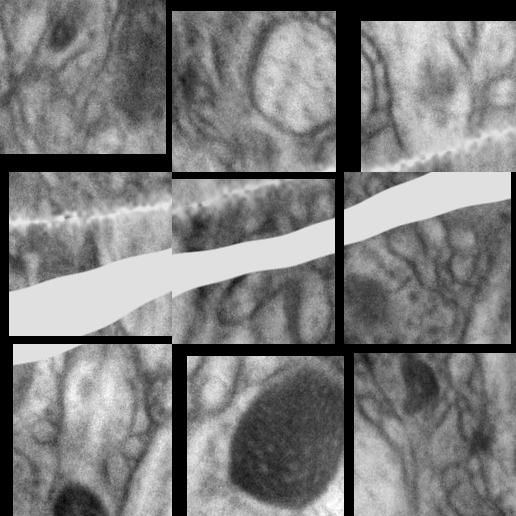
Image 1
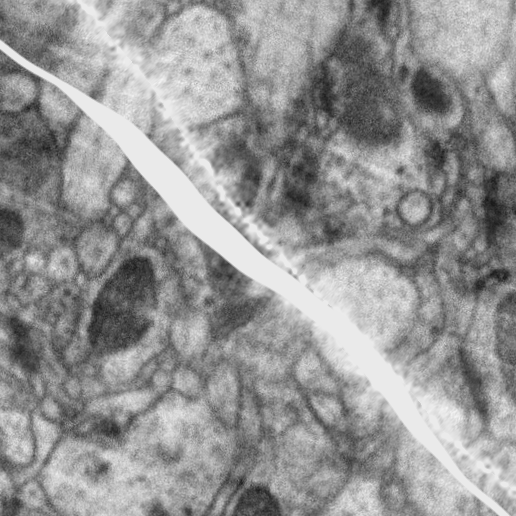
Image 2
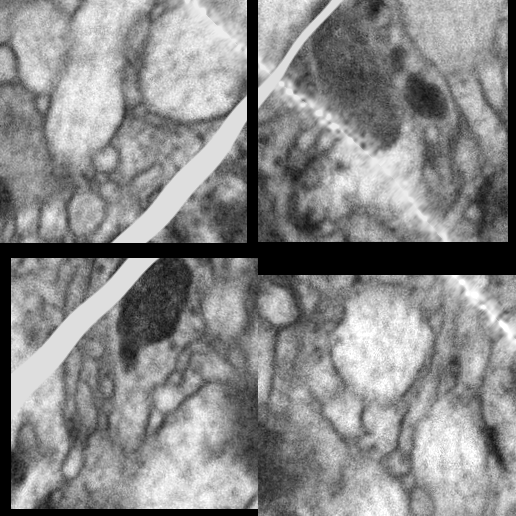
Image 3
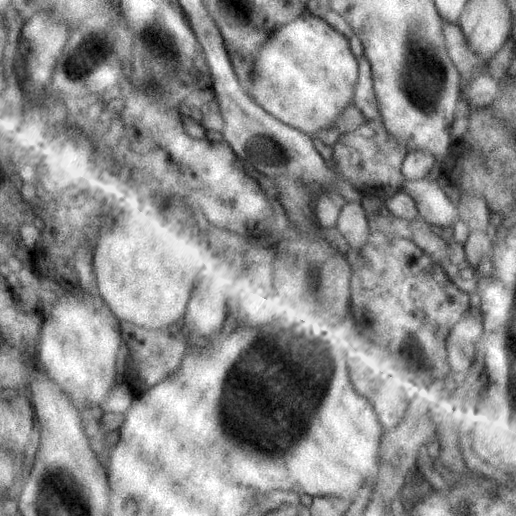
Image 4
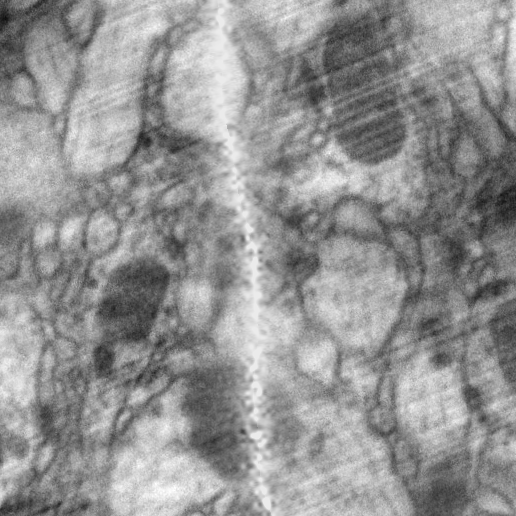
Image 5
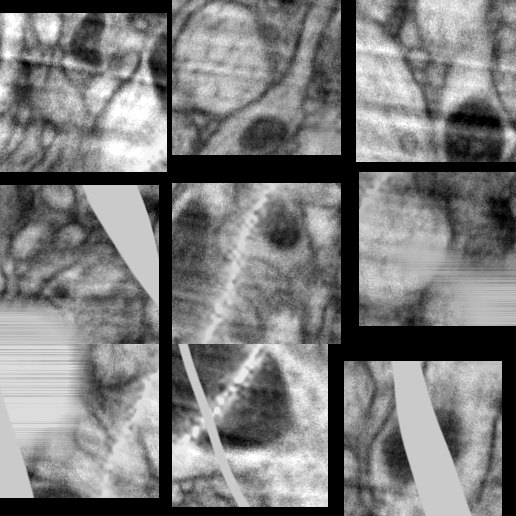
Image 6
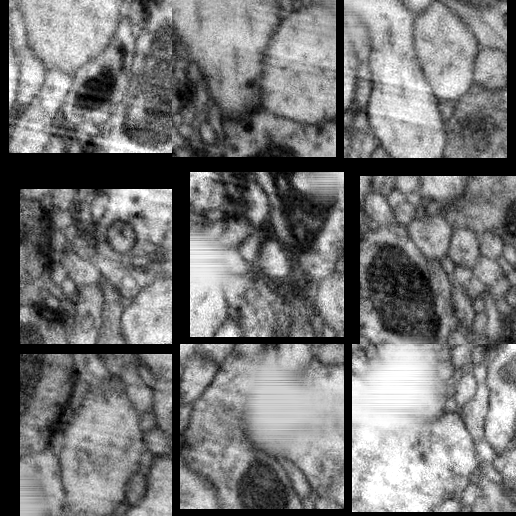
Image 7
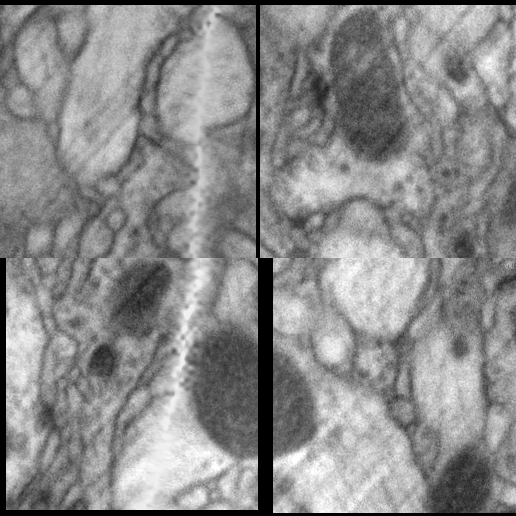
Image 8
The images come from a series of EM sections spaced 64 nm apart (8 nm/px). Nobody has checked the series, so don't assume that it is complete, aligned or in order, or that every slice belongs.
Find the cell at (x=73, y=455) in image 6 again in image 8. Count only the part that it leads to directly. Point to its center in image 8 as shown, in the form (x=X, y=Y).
(x=291, y=312)

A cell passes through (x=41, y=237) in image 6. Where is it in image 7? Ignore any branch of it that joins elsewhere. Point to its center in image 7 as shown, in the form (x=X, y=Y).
(x=464, y=248)

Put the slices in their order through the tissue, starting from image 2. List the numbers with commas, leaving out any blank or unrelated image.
2, 7, 3, 5, 8, 1, 6, 4

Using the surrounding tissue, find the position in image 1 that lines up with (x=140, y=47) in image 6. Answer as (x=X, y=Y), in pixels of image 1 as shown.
(x=359, y=391)

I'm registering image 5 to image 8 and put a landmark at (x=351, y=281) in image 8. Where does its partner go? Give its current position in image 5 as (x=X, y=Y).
(x=333, y=288)

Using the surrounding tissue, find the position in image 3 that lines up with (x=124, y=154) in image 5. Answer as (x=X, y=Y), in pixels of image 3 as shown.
(x=108, y=130)

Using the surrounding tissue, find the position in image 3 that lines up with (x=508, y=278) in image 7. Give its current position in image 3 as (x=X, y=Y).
(x=32, y=266)

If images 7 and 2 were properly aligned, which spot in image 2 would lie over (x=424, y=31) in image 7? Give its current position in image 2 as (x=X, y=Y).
(x=92, y=46)

